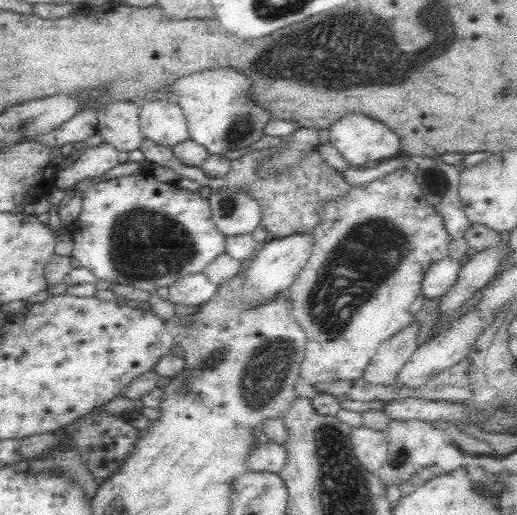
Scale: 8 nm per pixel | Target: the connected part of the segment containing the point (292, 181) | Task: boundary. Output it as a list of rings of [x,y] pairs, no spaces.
[[[143,139],[140,145],[145,159],[151,165],[158,165],[172,169],[180,177],[197,181],[202,187],[212,187],[212,193],[220,189],[229,188],[245,193],[259,205],[260,223],[269,238],[284,238],[298,233],[307,233],[317,224],[314,213],[318,200],[333,198],[345,194],[351,187],[342,171],[328,165],[316,148],[303,151],[299,160],[291,166],[272,168],[266,161],[280,153],[279,144],[269,143],[264,149],[248,151],[241,158],[231,161],[230,171],[221,178],[206,175],[202,168],[186,165],[175,155],[172,148],[158,145],[148,139]]]

